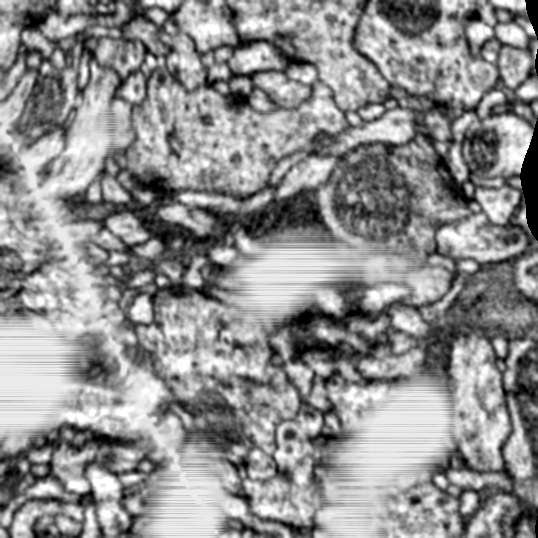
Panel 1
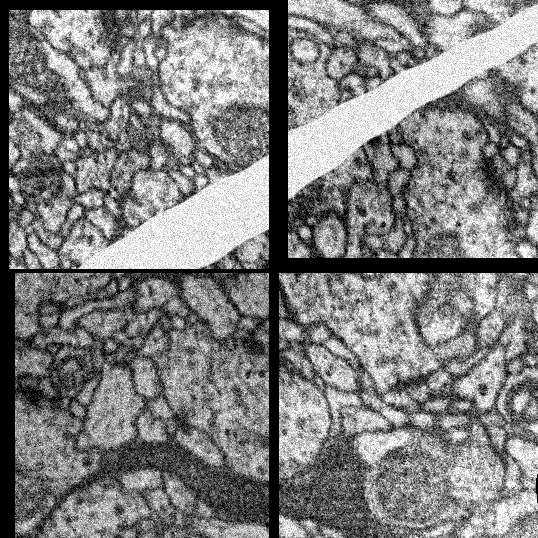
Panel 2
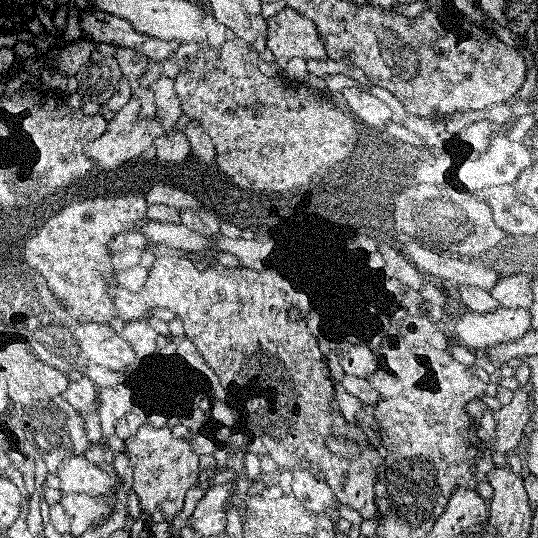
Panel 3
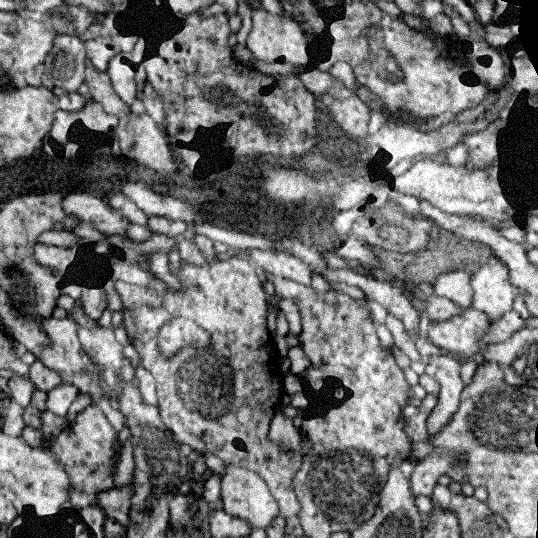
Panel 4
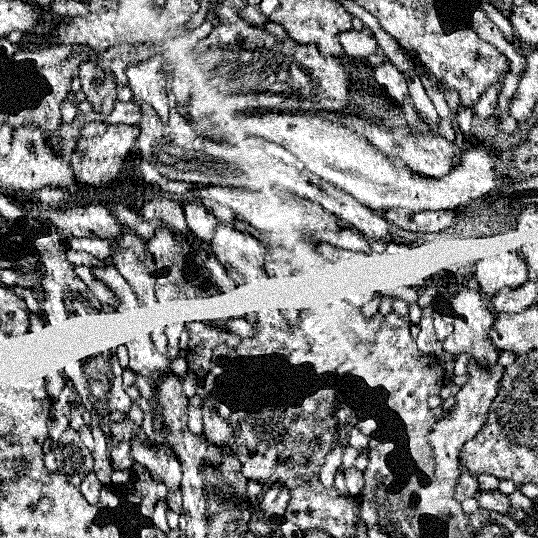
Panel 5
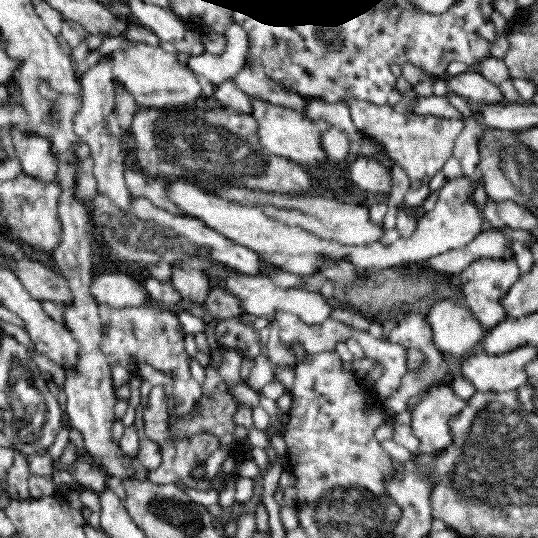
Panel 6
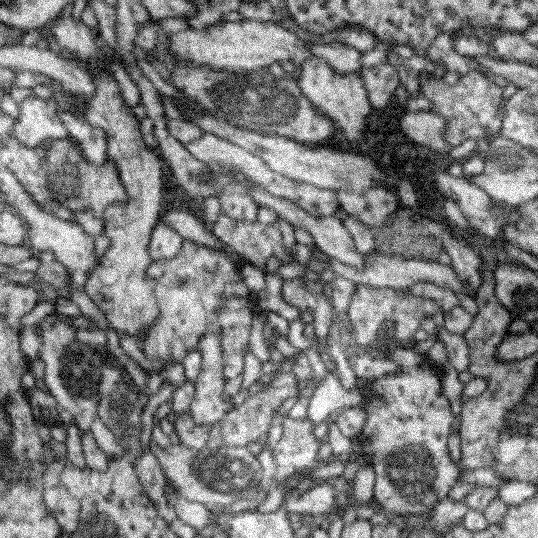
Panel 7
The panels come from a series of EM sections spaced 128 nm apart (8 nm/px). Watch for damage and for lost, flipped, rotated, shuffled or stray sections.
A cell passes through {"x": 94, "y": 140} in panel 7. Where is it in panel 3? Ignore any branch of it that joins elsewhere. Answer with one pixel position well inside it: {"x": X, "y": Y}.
{"x": 99, "y": 80}

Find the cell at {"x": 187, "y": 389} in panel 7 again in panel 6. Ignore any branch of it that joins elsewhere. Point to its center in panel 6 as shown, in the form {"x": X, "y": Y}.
{"x": 130, "y": 446}

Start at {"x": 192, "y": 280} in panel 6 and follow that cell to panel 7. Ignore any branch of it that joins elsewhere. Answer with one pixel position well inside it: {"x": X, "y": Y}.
{"x": 236, "y": 199}

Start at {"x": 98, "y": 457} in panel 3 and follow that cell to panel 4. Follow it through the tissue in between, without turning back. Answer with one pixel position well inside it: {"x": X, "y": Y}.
{"x": 32, "y": 415}

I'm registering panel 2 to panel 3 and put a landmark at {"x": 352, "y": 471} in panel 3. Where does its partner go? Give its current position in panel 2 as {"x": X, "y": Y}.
{"x": 377, "y": 236}

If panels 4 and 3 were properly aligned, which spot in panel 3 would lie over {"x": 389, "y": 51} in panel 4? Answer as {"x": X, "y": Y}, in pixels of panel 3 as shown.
{"x": 409, "y": 50}

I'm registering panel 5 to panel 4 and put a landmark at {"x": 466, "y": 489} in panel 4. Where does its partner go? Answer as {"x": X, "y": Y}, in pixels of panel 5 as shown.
{"x": 511, "y": 482}

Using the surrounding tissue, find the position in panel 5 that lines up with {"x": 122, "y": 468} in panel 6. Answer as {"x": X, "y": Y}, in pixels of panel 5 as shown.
{"x": 183, "y": 444}

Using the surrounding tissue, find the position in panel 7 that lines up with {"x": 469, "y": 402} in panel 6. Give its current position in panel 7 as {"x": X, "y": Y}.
{"x": 535, "y": 346}

